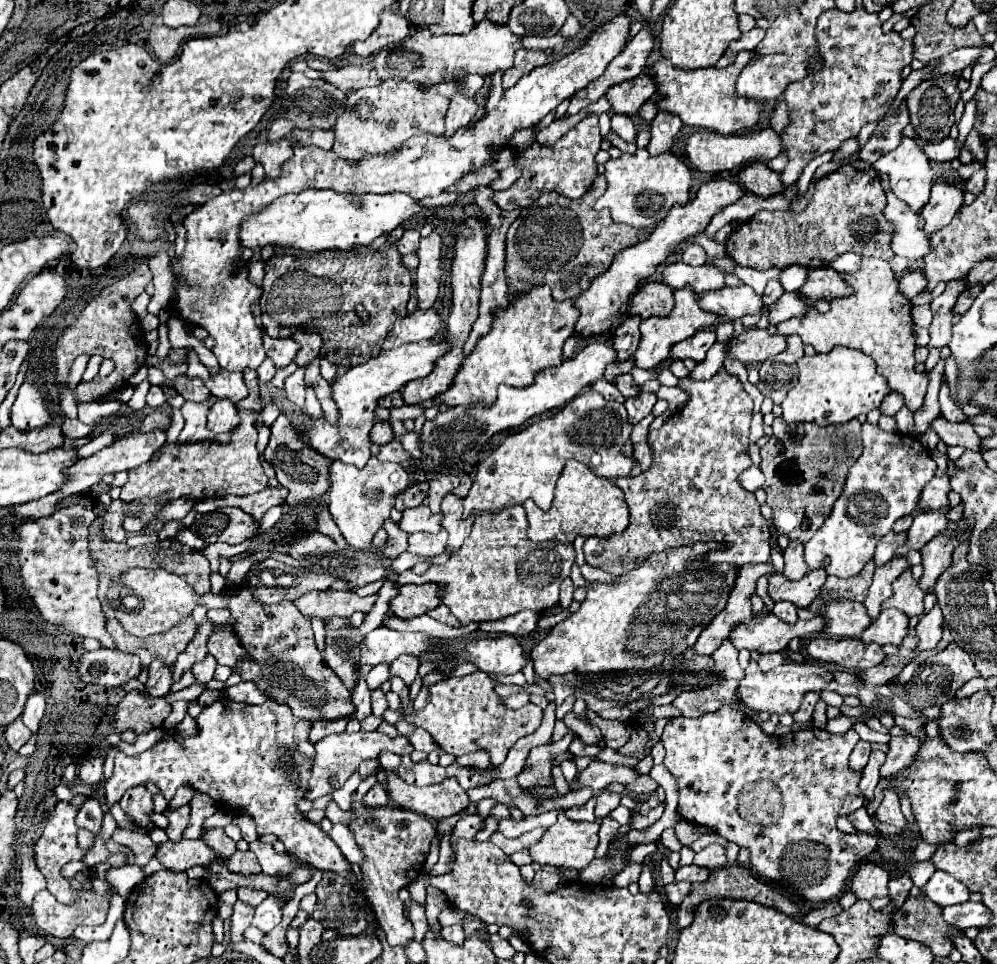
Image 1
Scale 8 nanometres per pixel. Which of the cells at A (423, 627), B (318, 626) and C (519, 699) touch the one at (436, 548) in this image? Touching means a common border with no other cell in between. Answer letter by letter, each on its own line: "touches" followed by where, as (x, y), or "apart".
A: apart
B: apart
C: apart

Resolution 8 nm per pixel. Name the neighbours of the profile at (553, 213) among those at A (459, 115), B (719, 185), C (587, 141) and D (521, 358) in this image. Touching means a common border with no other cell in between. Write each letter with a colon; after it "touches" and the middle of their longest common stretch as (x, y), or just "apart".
A: apart
B: touches (607, 267)
C: touches (561, 194)
D: touches (551, 293)

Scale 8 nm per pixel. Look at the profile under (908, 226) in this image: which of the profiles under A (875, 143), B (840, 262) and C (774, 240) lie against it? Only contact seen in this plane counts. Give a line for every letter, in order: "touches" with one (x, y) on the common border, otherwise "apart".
A: apart
B: apart
C: touches (890, 221)

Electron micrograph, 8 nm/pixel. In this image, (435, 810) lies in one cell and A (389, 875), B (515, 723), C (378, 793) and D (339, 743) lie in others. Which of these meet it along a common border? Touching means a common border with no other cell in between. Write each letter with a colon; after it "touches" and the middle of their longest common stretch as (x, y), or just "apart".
A: touches (413, 811)
B: apart
C: touches (387, 793)
D: touches (390, 751)

